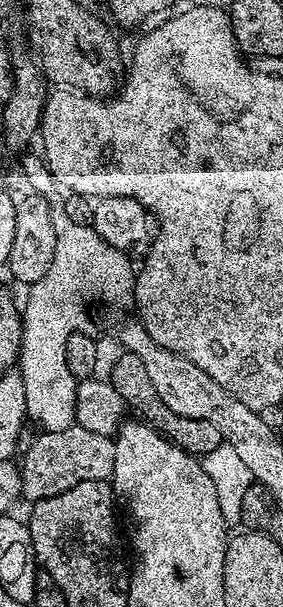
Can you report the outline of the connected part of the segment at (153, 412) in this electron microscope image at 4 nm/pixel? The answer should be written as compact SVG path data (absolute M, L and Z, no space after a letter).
M126 351L120 352L120 354L120 357L111 365L109 380L111 386L117 391L117 395L121 395L124 406L128 410L136 409L140 413L136 414L146 424L153 429L159 430L168 441L171 441L177 447L181 447L186 453L202 455L213 451L213 447L224 444L221 431L217 427L213 427L213 423L208 421L191 421L187 417L177 415L165 405L161 395L157 395L157 390L153 388L149 374L145 371L145 363L141 363L141 359L137 359L137 355Z

